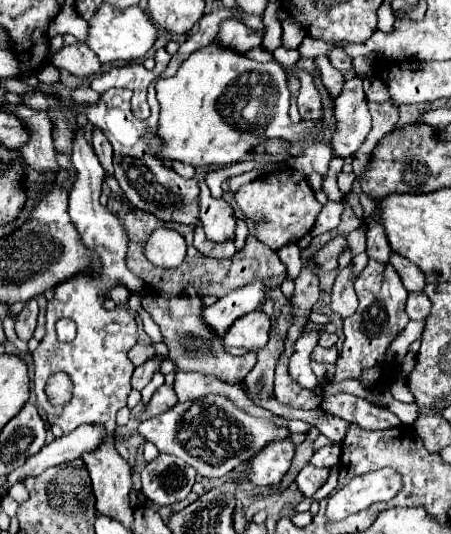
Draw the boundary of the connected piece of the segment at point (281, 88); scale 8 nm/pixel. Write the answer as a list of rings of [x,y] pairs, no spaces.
[[[218,41],[208,43],[206,47],[194,51],[178,69],[178,73],[170,79],[158,79],[156,83],[158,101],[160,101],[160,125],[158,135],[164,139],[164,149],[158,153],[162,163],[170,167],[174,159],[192,165],[192,167],[224,167],[236,161],[242,161],[246,153],[262,139],[286,139],[286,141],[302,141],[308,135],[324,133],[324,121],[308,120],[294,124],[288,117],[290,107],[290,91],[286,87],[286,75],[276,65],[262,65],[244,53],[232,51]]]

